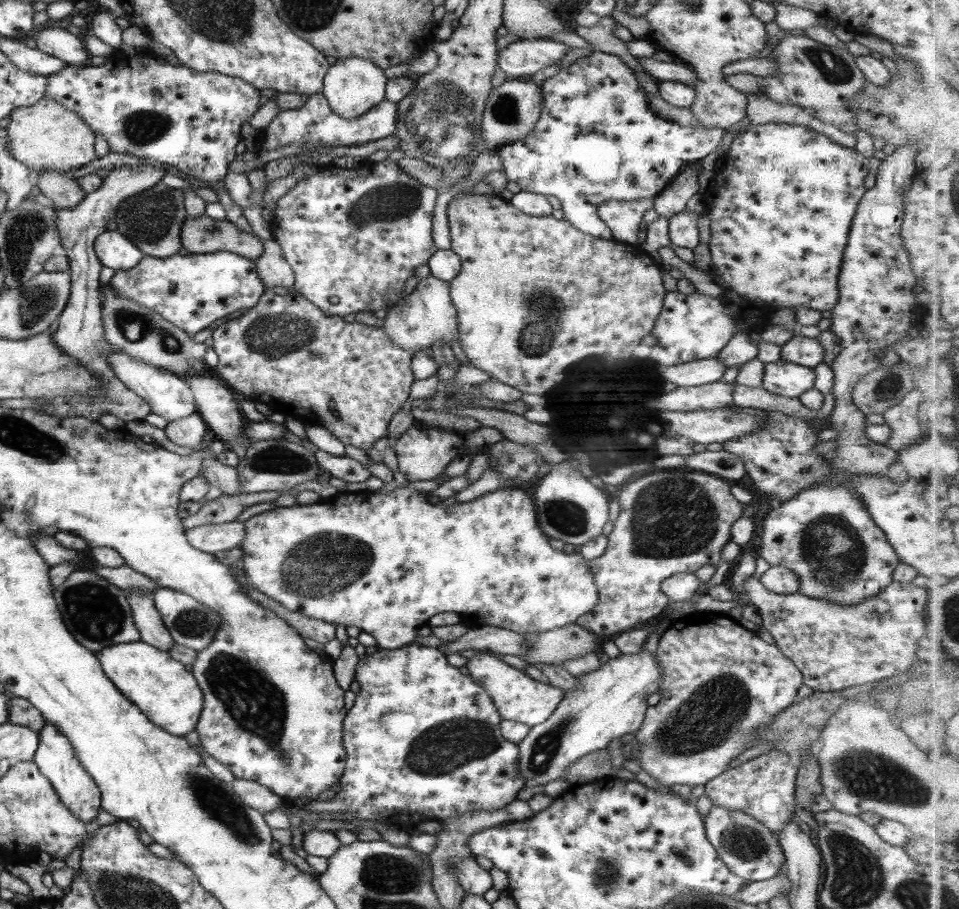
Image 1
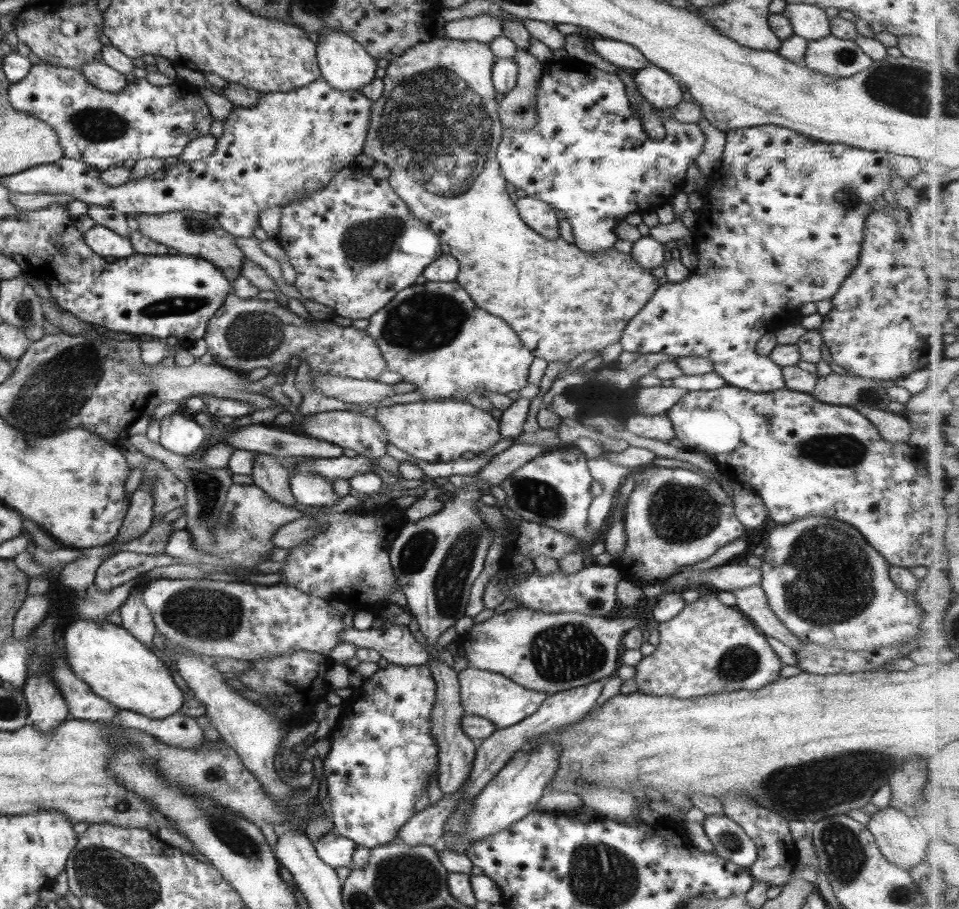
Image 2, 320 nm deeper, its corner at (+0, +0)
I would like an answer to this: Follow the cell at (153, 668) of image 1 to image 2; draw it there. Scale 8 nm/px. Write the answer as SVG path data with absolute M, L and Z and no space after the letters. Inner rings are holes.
M74 620L65 626L62 634L68 667L93 694L119 710L150 719L162 719L178 712L183 702L182 692L173 683L168 667L121 625Z

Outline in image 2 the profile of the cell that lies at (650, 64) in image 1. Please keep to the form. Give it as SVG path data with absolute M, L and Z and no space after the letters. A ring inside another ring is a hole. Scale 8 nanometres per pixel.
M596 38L590 44L598 56L621 69L639 70L649 65L648 60L636 48L624 42Z

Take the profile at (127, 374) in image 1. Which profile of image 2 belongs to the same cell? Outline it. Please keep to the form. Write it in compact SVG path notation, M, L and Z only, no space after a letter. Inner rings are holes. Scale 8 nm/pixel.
M173 412L160 420L159 445L165 451L190 456L205 439L203 428L188 414Z

